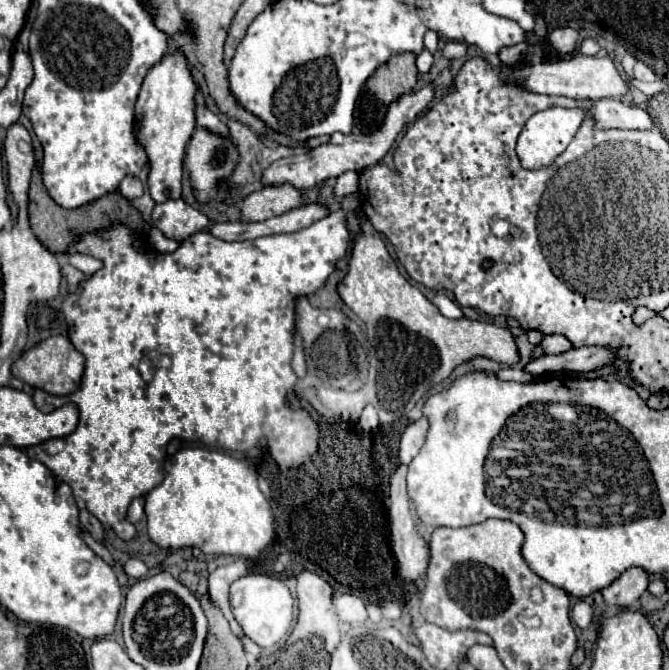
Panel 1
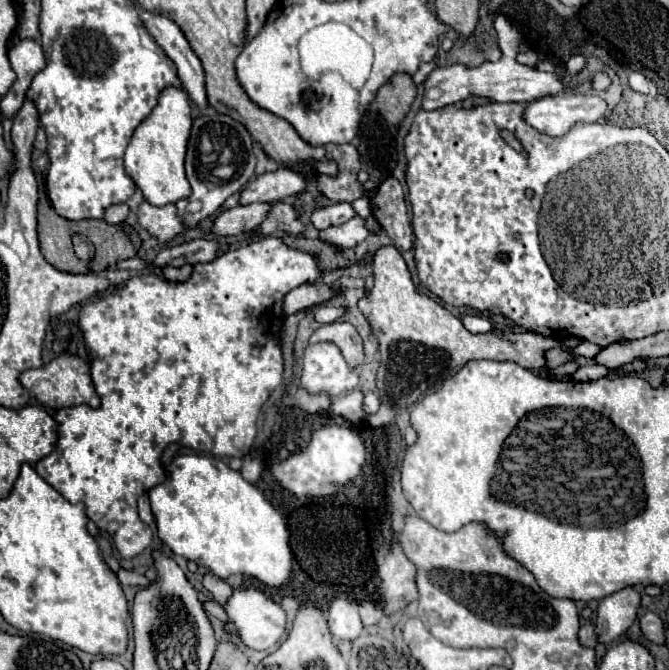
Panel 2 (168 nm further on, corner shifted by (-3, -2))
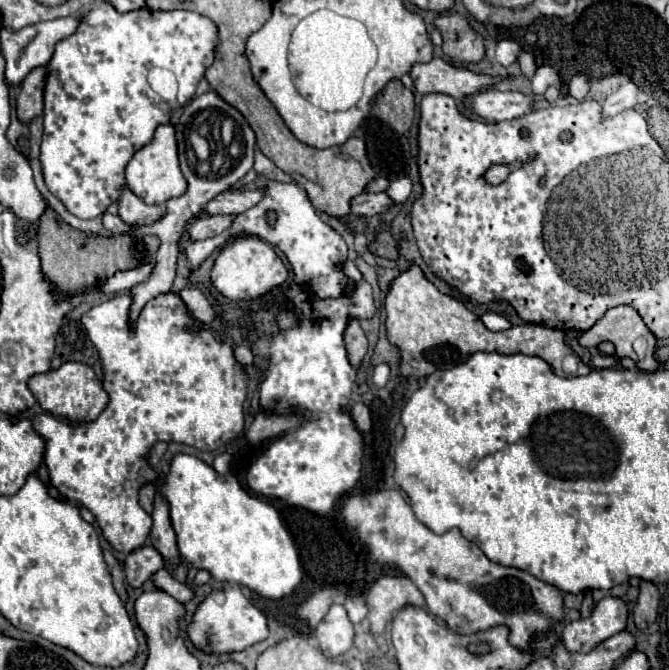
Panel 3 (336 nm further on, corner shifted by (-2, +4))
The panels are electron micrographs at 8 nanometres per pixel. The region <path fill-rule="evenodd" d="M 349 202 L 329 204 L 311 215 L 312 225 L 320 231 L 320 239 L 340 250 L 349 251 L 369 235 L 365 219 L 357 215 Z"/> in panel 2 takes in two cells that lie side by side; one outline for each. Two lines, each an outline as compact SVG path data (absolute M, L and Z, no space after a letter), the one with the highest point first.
M349 202L329 204L318 208L311 215L310 222L319 231L329 229L330 226L340 226L356 218L357 212L353 209Z
M356 216L340 226L330 226L329 229L320 230L320 239L332 243L340 250L349 251L363 242L370 235L365 226L365 219Z

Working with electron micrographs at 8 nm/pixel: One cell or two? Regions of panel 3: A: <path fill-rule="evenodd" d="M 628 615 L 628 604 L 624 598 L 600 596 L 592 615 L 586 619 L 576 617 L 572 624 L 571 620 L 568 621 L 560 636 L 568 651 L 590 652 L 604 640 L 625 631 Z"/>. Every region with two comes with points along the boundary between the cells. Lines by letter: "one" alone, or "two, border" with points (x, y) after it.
A: one

